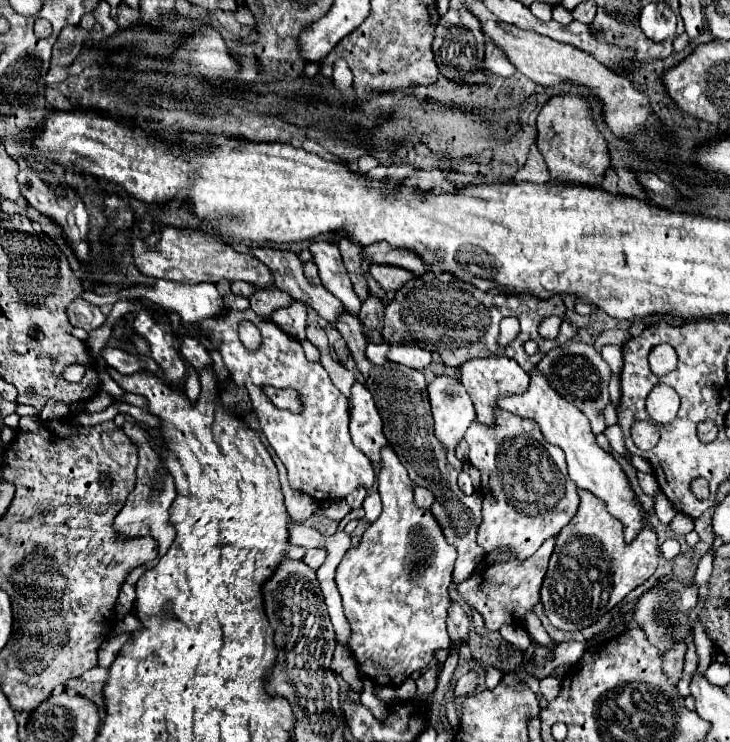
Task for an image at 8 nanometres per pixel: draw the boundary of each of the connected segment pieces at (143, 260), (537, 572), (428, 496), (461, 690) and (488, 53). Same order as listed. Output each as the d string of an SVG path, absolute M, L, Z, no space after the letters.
M163 226L160 231L160 239L155 246L149 246L145 240L137 240L137 248L133 248L133 262L135 268L151 278L165 278L173 282L219 282L227 278L229 282L243 280L257 288L271 288L273 278L271 272L263 262L259 262L253 254L241 254L235 252L229 244L221 240L211 240L201 232L189 232L189 230L177 230L171 226Z
M547 538L543 546L527 560L519 560L513 552L493 550L479 562L475 572L457 586L467 604L481 612L487 630L499 630L503 624L521 624L525 614L533 612L535 604L541 602L539 590L547 572L547 562L553 554L553 546L555 538Z
M415 488L415 506L419 506L419 508L429 508L431 504L433 504L433 492L431 490L427 490L427 488Z
M469 670L465 676L461 676L461 678L457 680L454 688L454 695L467 696L467 694L475 692L477 684L479 684L479 672L477 672L477 670Z
M487 42L485 44L485 70L497 76L513 76L515 66L511 66L507 56L493 42Z

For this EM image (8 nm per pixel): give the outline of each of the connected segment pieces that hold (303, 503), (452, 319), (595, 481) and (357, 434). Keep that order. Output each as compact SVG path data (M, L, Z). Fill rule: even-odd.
M281 460L275 462L277 470L279 470L279 480L281 480L281 490L283 490L283 496L285 496L285 506L287 506L287 512L293 520L297 522L303 522L307 520L317 508L319 508L319 502L315 502L313 498L307 498L305 494L299 494L295 492L291 486L289 486L289 480L287 480L287 472L285 472L285 466Z
M425 272L421 276L411 278L403 288L397 290L395 298L389 302L385 308L385 326L383 326L383 340L391 344L415 344L419 348L425 348L429 352L439 352L443 358L445 366L459 366L465 360L471 358L485 358L493 354L493 348L497 348L497 338L499 338L499 322L505 316L515 316L521 324L519 336L503 348L503 354L509 358L515 358L525 372L529 372L549 348L555 348L559 344L565 344L567 340L573 338L577 328L563 320L559 336L555 340L545 340L539 336L539 324L547 318L557 314L563 318L565 314L565 304L563 298L549 298L549 300L539 300L531 298L529 294L525 296L515 296L515 294L505 294L499 290L489 290L489 292L479 292L475 286L455 278L453 274L447 272ZM523 336L527 340L539 340L539 352L535 356L527 356L523 350Z
M533 368L529 372L529 378L531 378L529 388L523 394L503 396L497 400L497 406L503 410L509 410L521 418L529 418L529 420L537 422L541 426L541 432L545 434L545 438L551 444L557 444L563 448L563 452L567 456L567 470L569 470L571 480L579 488L585 488L585 490L593 492L595 496L599 496L607 504L607 510L623 522L625 538L633 540L637 536L637 530L641 530L641 526L643 526L643 510L629 486L629 480L627 480L621 464L597 444L595 434L591 432L591 426L587 422L587 416L581 410L577 410L573 404L569 404L563 396L559 396L551 388L549 380L545 378L545 374L539 368Z
M355 382L351 386L349 406L351 406L349 430L351 430L353 444L365 456L369 456L371 462L379 462L379 458L381 458L379 450L383 448L383 444L387 444L387 438L383 434L383 422L381 422L377 408L375 408L373 396L365 384Z

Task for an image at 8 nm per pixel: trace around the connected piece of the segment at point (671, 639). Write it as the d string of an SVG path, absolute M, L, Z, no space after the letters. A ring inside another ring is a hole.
M669 578L659 580L653 588L643 592L635 600L635 608L631 610L633 622L645 632L647 640L659 648L659 654L665 656L677 642L685 642L691 634L691 620L689 614L697 606L697 590L693 584L683 584L681 580Z

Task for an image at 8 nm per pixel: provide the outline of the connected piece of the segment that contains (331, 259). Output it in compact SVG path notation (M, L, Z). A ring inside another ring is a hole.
M317 242L309 250L311 250L315 264L319 268L323 286L347 306L347 312L351 312L353 316L359 316L361 298L353 290L353 282L349 280L347 268L341 260L337 246L331 242Z

